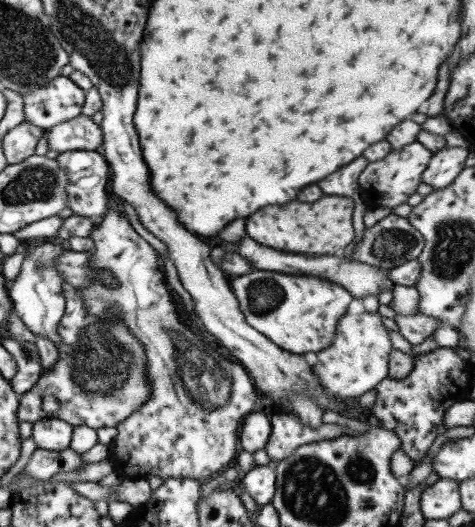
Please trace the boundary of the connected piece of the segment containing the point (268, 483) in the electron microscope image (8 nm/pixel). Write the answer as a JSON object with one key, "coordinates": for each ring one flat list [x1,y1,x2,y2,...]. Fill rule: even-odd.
{"coordinates":[[255,465,240,476,248,496,260,507,271,502,274,496,275,468,273,465]]}

